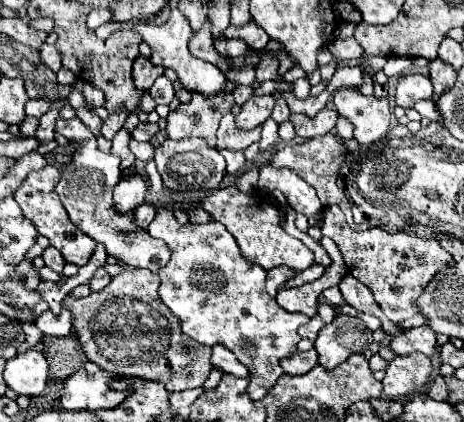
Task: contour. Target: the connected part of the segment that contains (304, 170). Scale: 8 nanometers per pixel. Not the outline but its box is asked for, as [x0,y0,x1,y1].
[273,135,361,229]

